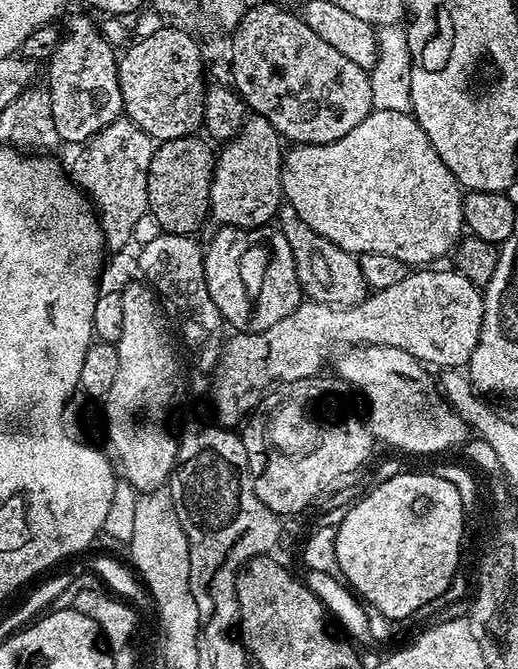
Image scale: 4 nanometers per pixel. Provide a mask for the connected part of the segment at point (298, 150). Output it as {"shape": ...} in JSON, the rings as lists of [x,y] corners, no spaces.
{"shape":[[[373,110],[369,112],[366,118],[362,118],[362,122],[358,122],[358,126],[354,126],[354,130],[350,130],[350,134],[346,134],[334,142],[329,144],[298,144],[289,147],[283,153],[281,186],[283,199],[290,206],[294,206],[298,218],[302,218],[302,222],[306,222],[306,226],[310,226],[310,230],[314,230],[322,238],[334,242],[342,250],[353,254],[362,252],[390,254],[390,258],[398,258],[398,262],[409,266],[432,266],[435,265],[432,264],[435,260],[442,259],[447,252],[449,255],[456,248],[462,239],[462,233],[465,231],[462,189],[456,183],[454,174],[450,174],[448,167],[442,162],[442,158],[438,158],[438,150],[434,150],[434,146],[430,146],[430,138],[426,138],[426,130],[422,130],[422,126],[418,126],[416,117],[408,112]]]}

